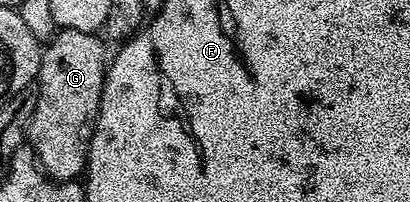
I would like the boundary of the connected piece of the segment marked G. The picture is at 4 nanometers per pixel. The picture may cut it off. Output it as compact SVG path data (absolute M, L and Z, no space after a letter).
M59 29L54 37L45 43L42 62L38 65L36 79L38 99L30 117L28 144L34 150L34 155L38 157L38 165L42 167L46 177L55 182L75 181L86 169L86 153L90 151L94 122L98 118L102 89L108 69L107 43L98 37L97 33Z

